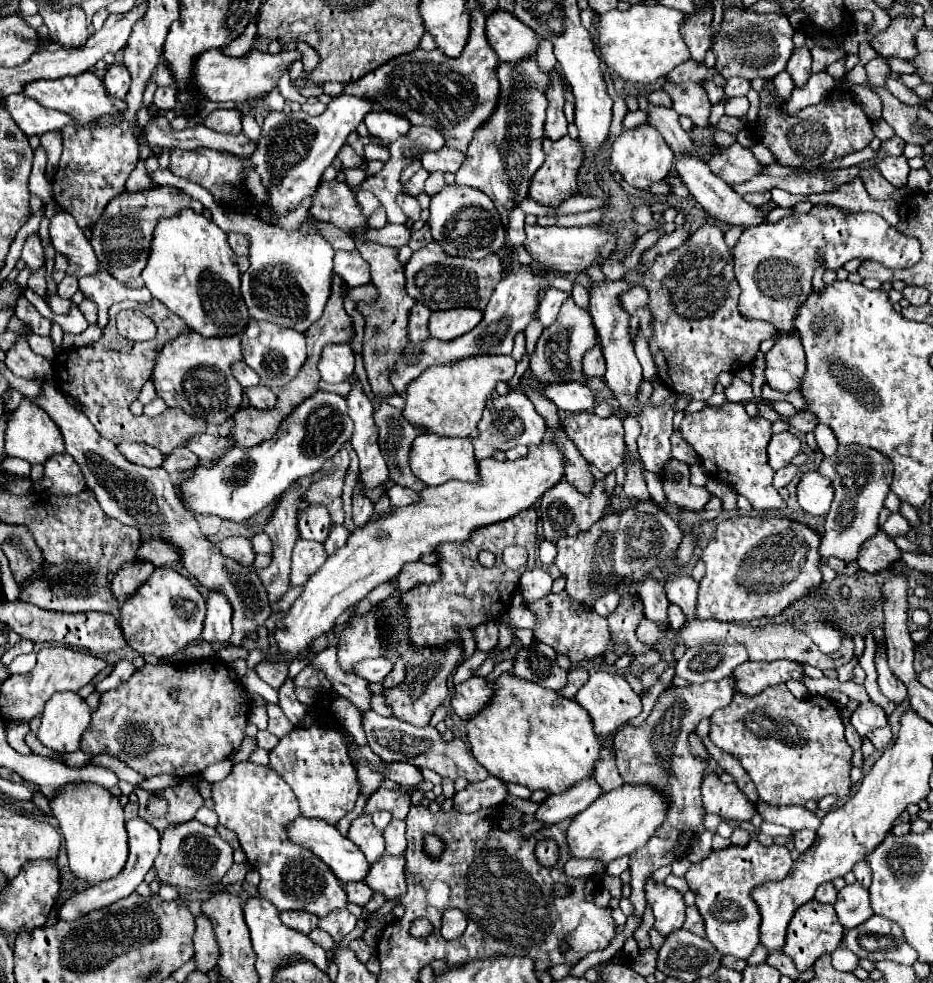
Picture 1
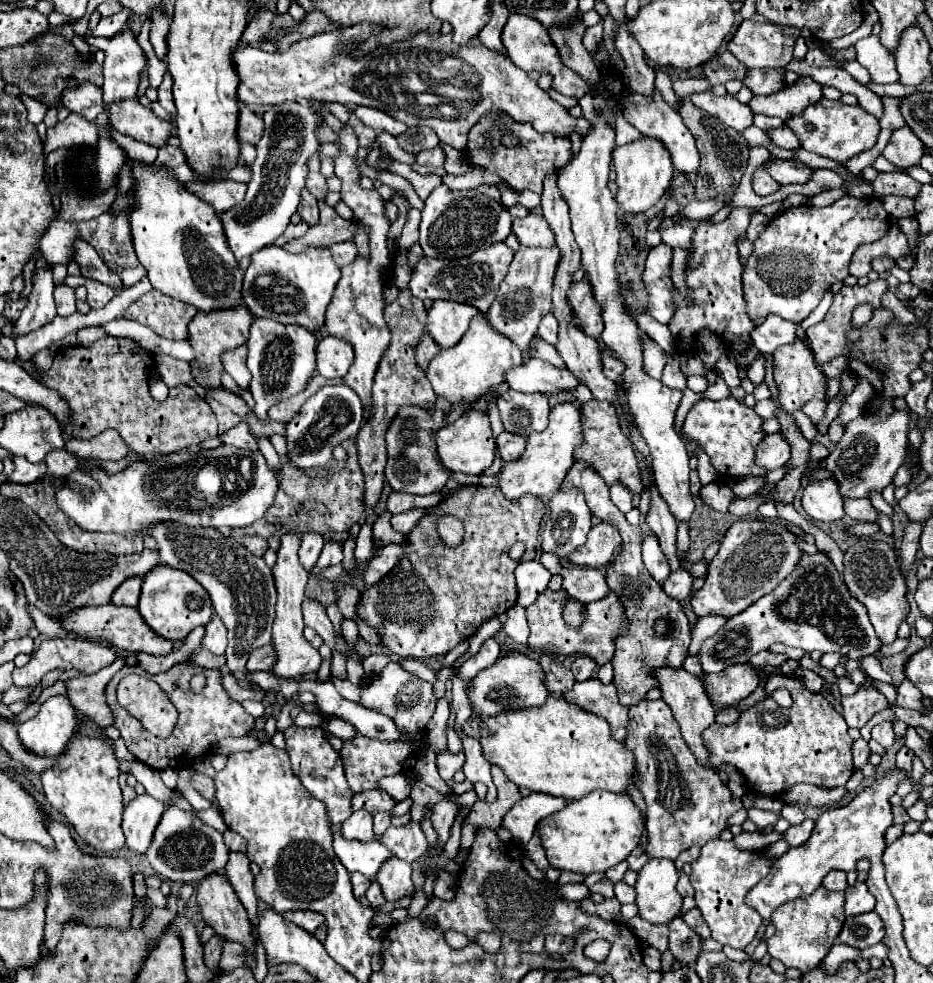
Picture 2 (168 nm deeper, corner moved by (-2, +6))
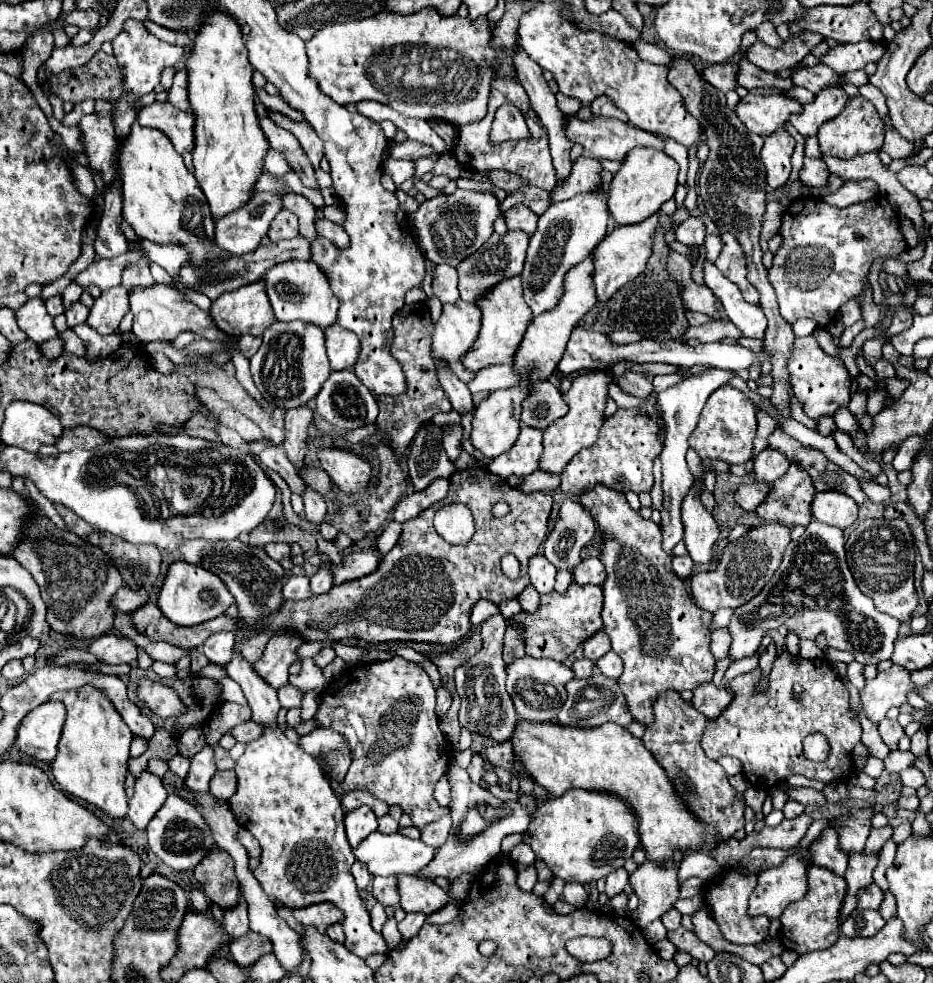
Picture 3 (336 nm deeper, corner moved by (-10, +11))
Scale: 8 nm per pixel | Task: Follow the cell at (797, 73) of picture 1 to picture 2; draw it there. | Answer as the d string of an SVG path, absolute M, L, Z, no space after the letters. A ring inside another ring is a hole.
M809 76L799 78L795 86L787 86L781 92L775 92L771 96L755 96L749 104L757 104L755 114L765 116L779 116L783 122L791 116L803 114L803 110L811 104L817 104L823 98L821 84L815 82Z

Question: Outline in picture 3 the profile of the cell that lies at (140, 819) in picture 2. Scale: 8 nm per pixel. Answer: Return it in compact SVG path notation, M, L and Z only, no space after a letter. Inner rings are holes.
M143 771L135 781L135 795L129 799L129 819L141 831L149 825L153 815L163 807L167 799L167 789L161 779Z

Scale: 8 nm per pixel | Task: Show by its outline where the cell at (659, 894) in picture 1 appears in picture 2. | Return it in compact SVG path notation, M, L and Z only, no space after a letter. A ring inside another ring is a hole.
M651 858L637 874L637 882L635 882L635 904L639 910L639 916L651 924L669 924L669 920L673 920L679 914L681 902L683 898L677 894L675 884L677 884L679 872L673 864L673 860L667 858Z

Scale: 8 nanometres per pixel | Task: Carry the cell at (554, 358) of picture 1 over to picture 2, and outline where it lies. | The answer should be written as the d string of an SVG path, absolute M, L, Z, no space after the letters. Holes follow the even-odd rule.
M587 278L571 284L569 302L573 304L573 312L577 312L577 320L585 324L585 332L589 332L591 336L599 336L603 332L601 306L593 296L593 286Z

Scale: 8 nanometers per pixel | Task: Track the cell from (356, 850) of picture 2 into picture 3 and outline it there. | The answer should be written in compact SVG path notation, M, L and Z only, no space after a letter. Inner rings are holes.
M375 831L363 839L353 849L353 853L361 863L369 867L371 875L389 877L401 873L417 873L433 859L435 849L425 845L421 839L409 839L399 833L383 835Z

